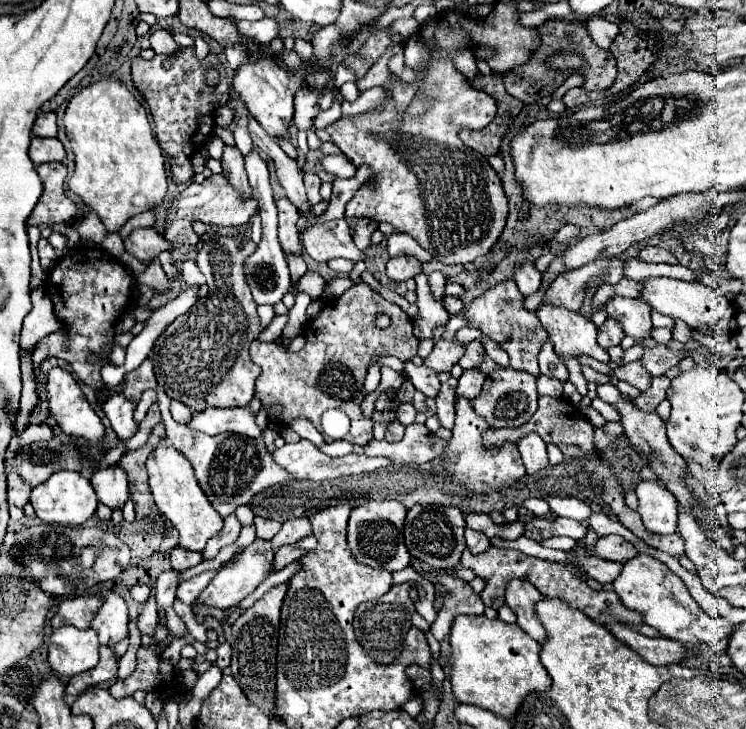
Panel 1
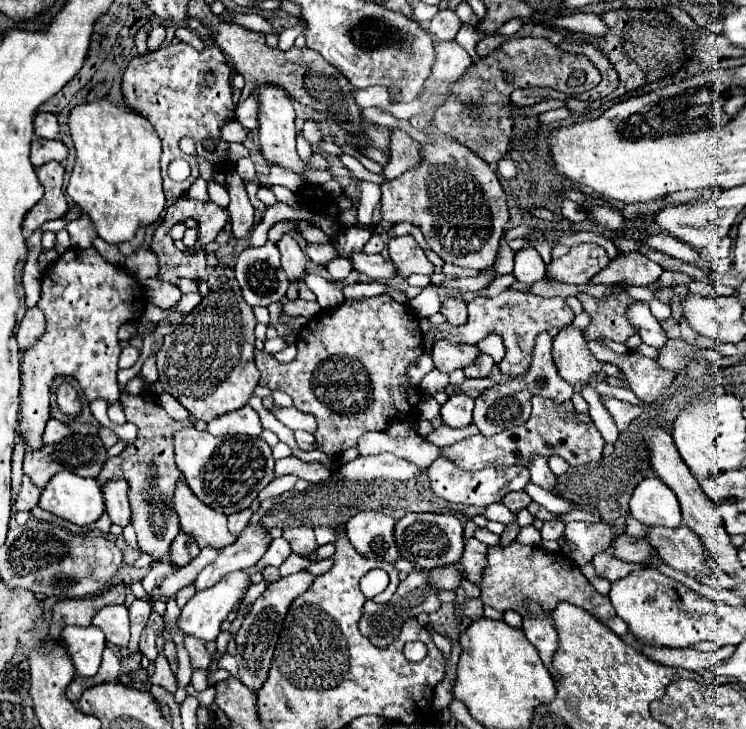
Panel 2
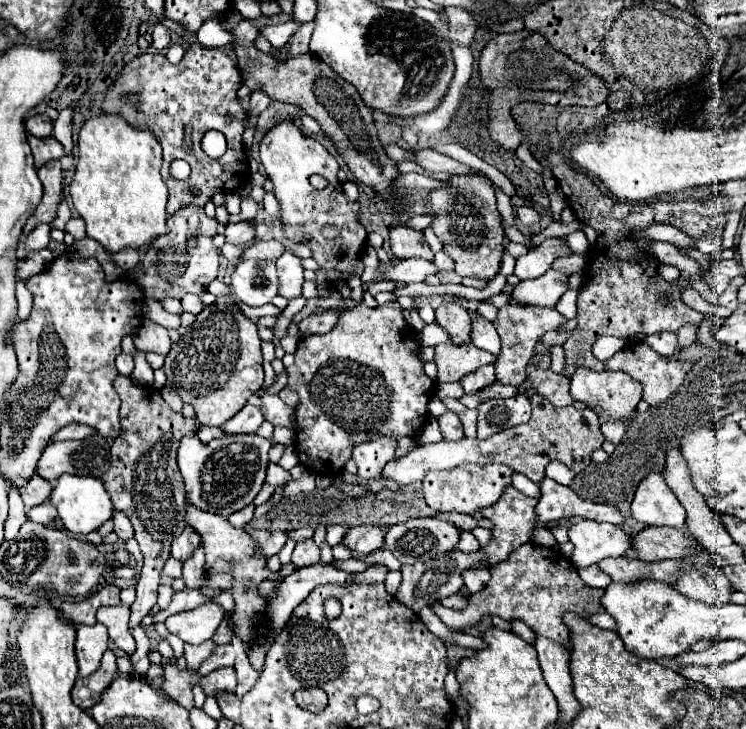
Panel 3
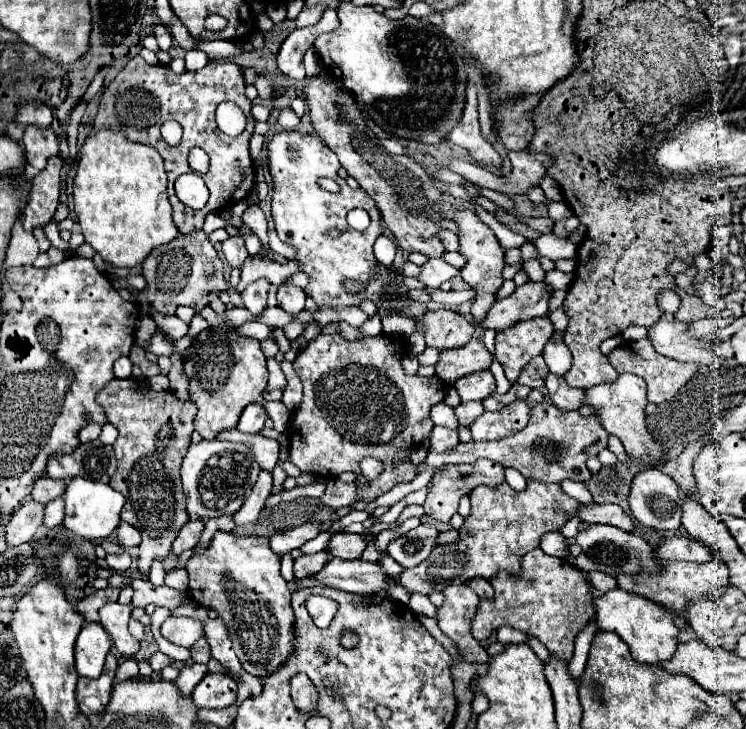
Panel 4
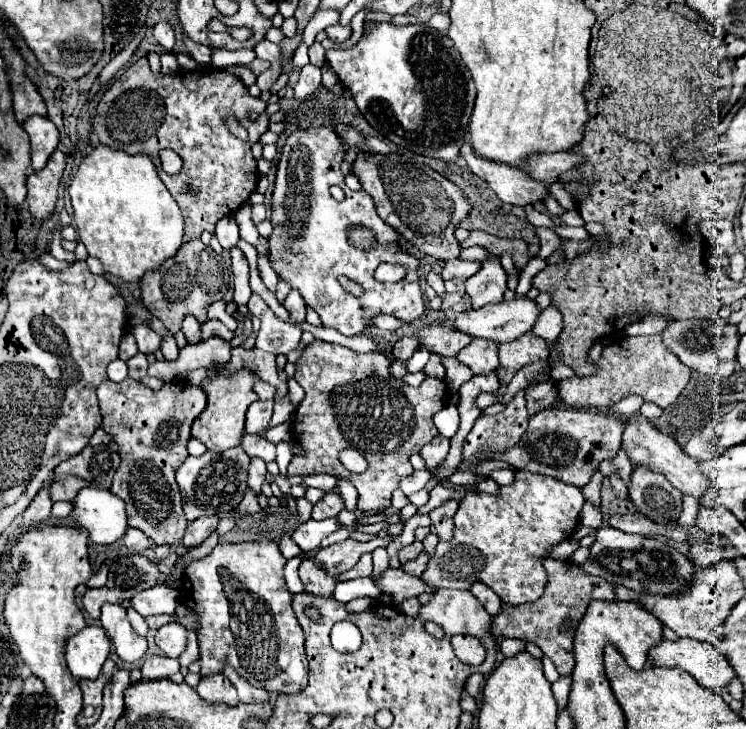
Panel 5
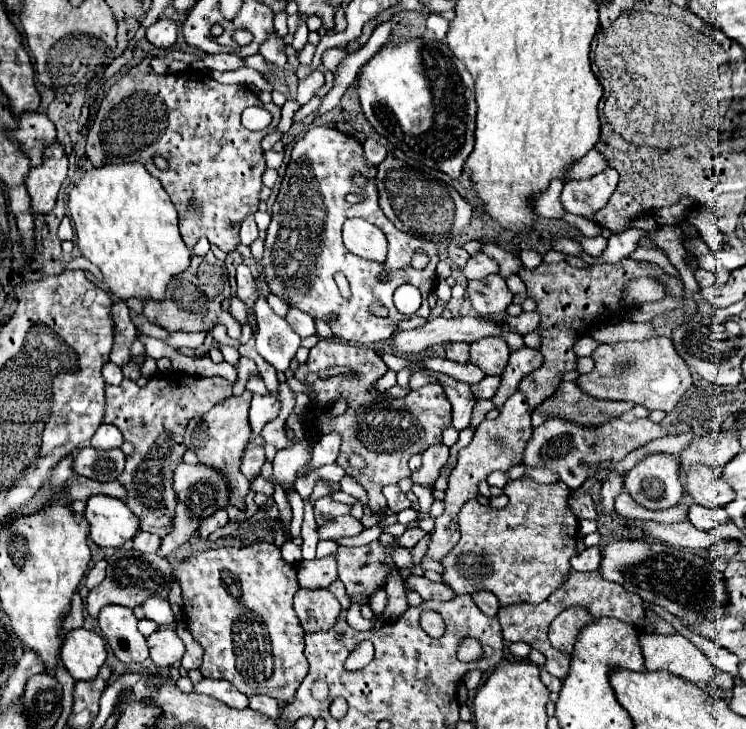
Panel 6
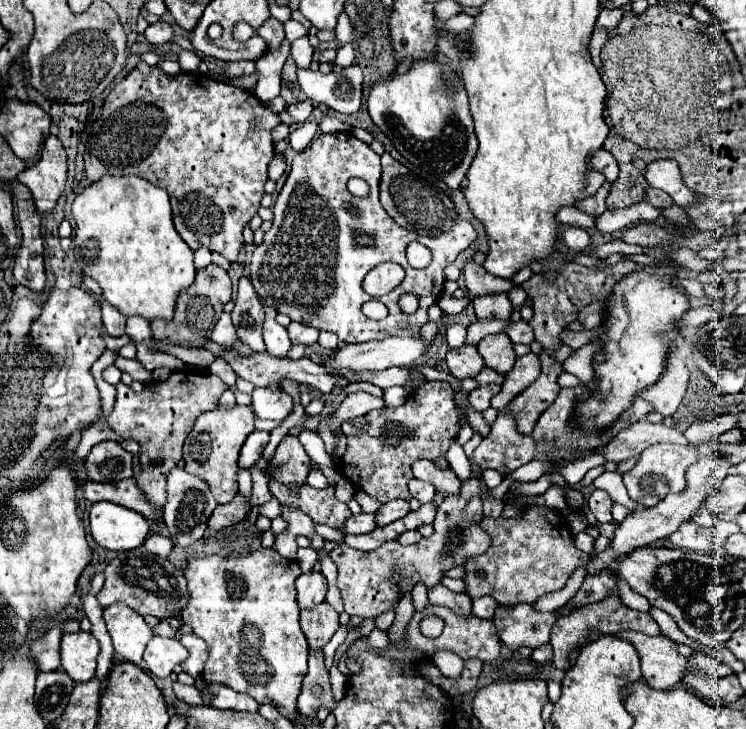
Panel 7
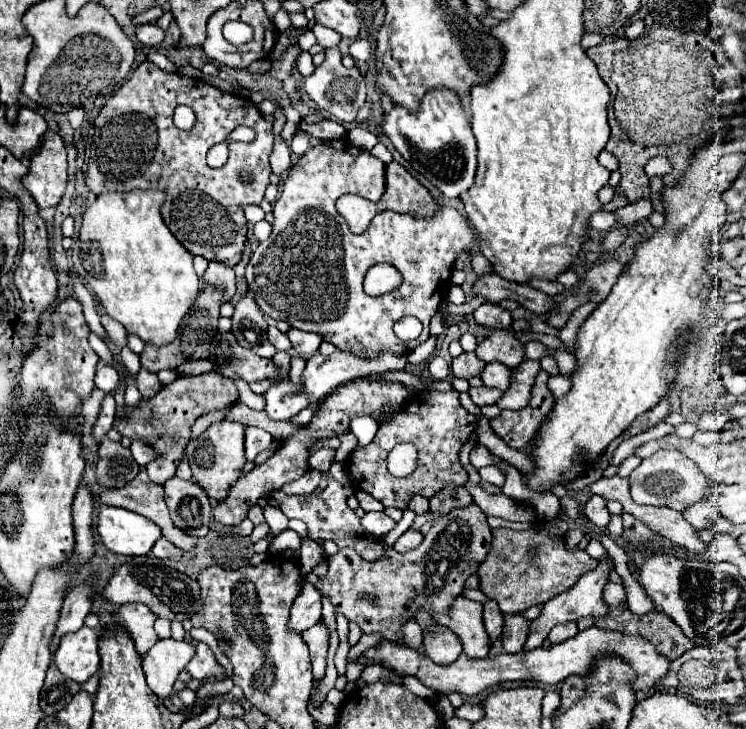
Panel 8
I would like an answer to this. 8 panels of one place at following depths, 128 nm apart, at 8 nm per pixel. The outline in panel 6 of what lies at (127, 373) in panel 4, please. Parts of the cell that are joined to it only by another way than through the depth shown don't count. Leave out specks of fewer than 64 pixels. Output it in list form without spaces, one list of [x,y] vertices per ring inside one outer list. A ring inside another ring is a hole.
[[[106,362],[104,364],[104,368],[102,368],[102,376],[104,376],[104,380],[106,380],[106,384],[120,384],[122,382],[122,368],[120,366],[116,366],[116,364],[112,364],[112,362]]]

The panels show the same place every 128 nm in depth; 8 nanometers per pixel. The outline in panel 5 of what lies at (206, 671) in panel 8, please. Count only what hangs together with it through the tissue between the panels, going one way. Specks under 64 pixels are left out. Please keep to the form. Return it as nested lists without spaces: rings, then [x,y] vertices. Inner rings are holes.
[[[188,630],[187,633],[193,633],[192,635],[188,635],[187,639],[187,647],[185,651],[180,655],[180,666],[190,666],[192,662],[196,662],[196,660],[200,660],[200,649],[197,639],[197,634],[193,630]]]

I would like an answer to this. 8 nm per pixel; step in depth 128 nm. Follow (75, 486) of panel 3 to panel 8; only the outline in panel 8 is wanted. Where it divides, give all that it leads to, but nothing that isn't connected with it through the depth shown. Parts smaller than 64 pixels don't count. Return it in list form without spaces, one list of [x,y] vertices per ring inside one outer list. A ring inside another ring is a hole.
[[[102,506],[98,516],[98,536],[110,552],[124,556],[146,556],[162,530],[148,518],[116,506]]]

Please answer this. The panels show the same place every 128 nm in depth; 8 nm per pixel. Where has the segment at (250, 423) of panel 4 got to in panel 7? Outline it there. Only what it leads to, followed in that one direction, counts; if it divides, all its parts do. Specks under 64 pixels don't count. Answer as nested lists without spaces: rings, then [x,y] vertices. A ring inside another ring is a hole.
[[[256,388],[252,392],[252,408],[254,414],[262,420],[282,422],[292,412],[292,396],[282,390]]]

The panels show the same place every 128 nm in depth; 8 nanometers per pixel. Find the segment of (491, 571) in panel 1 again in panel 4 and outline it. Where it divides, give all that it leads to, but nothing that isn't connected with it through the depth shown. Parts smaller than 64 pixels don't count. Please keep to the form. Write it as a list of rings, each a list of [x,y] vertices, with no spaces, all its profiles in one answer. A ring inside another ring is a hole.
[[[536,548],[522,558],[520,576],[498,574],[490,584],[494,588],[494,600],[482,600],[472,622],[472,634],[476,640],[488,640],[500,626],[510,626],[538,638],[550,650],[550,654],[558,656],[566,664],[572,660],[574,640],[578,632],[584,630],[584,626],[594,618],[592,602],[596,596],[600,596],[600,590],[588,582],[586,572],[580,572],[568,560],[548,556]],[[412,594],[410,596],[410,602],[408,602],[408,608],[414,612],[414,614],[424,614],[424,616],[436,616],[436,606],[428,600],[428,596],[424,594]]]

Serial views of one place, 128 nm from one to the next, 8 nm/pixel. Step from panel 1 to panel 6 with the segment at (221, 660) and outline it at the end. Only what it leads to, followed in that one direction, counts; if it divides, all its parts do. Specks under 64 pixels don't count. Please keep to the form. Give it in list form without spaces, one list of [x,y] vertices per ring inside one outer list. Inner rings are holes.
[[[204,678],[202,682],[198,682],[194,686],[194,692],[212,696],[212,698],[224,702],[226,706],[238,708],[238,710],[244,710],[250,704],[248,696],[244,696],[242,692],[236,692],[236,688],[232,684],[228,684],[226,680],[208,680],[208,678]]]

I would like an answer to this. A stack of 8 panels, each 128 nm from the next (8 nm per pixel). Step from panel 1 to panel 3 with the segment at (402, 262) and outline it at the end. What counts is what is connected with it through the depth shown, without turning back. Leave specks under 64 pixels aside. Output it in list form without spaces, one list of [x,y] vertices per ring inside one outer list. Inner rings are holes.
[[[406,224],[390,226],[390,248],[396,258],[434,260],[434,252],[430,250],[428,242],[424,240],[424,234]]]

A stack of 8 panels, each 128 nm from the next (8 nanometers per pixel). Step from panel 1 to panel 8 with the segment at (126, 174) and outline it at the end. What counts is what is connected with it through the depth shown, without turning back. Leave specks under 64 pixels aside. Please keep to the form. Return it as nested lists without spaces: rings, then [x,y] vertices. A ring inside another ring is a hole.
[[[134,190],[128,194],[108,192],[98,196],[92,204],[88,204],[78,242],[74,242],[72,248],[74,272],[90,286],[104,306],[104,312],[118,320],[128,334],[136,334],[142,342],[156,348],[166,346],[176,338],[182,318],[190,312],[200,292],[200,278],[194,272],[192,254],[184,252],[180,242],[172,236],[172,232],[168,232],[160,216],[160,200],[164,200],[162,192],[148,190]]]

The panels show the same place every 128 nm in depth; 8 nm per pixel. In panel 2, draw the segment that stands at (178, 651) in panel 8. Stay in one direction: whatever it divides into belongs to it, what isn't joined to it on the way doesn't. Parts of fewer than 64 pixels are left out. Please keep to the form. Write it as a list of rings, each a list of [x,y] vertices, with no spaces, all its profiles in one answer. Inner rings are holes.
[[[232,572],[226,578],[222,578],[216,586],[212,586],[208,590],[196,592],[188,600],[188,604],[182,608],[180,616],[178,616],[178,628],[180,628],[180,632],[184,632],[188,636],[194,636],[194,638],[200,638],[204,642],[216,640],[216,636],[220,634],[220,624],[228,618],[232,606],[242,596],[246,584],[248,584],[248,574],[246,572]]]

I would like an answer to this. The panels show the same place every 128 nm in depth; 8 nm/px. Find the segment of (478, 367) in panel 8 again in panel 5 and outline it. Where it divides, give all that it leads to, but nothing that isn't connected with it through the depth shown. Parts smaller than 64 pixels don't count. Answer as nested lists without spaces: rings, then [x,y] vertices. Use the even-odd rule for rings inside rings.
[[[424,326],[420,330],[420,344],[440,356],[456,356],[470,342],[470,336],[456,332],[456,328],[452,326]]]

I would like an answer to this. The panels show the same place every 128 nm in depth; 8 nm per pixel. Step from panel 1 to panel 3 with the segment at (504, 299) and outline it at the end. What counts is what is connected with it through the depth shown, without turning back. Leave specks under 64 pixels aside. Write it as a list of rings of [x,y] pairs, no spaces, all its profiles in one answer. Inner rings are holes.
[[[506,304],[498,310],[498,318],[494,320],[494,326],[498,330],[502,348],[496,360],[496,378],[500,384],[514,384],[520,386],[526,380],[526,364],[530,362],[532,354],[534,354],[534,346],[536,342],[542,338],[542,334],[560,328],[562,324],[566,324],[566,318],[556,312],[554,308],[520,308],[520,306],[512,306]],[[430,324],[430,326],[424,326],[424,330],[418,334],[418,340],[422,346],[438,346],[442,342],[446,344],[452,344],[452,340],[448,340],[448,334],[438,326],[438,324]]]

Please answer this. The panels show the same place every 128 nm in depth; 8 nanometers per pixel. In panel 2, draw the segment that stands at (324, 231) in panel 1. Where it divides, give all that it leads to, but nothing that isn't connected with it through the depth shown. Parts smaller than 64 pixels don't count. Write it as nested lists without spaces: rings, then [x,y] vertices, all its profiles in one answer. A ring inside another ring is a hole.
[[[308,244],[306,254],[312,262],[322,264],[322,266],[326,266],[330,260],[334,260],[338,256],[334,244]],[[350,254],[350,262],[358,272],[370,276],[372,280],[388,280],[396,276],[396,266],[390,260],[386,262],[380,254]]]

